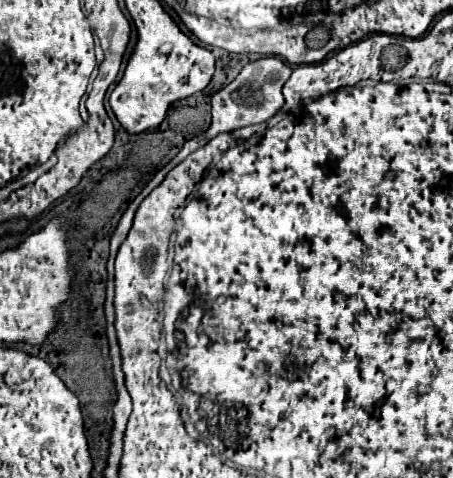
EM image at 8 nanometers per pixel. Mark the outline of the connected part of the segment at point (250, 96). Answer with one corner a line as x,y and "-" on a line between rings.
272,56
246,64
234,82
230,82
226,88
222,88
212,96
212,124
204,132
204,138
212,140
220,132
230,132
242,126
260,124
272,118
284,106
282,86
290,78
290,74
292,68
286,66
280,58
272,58

